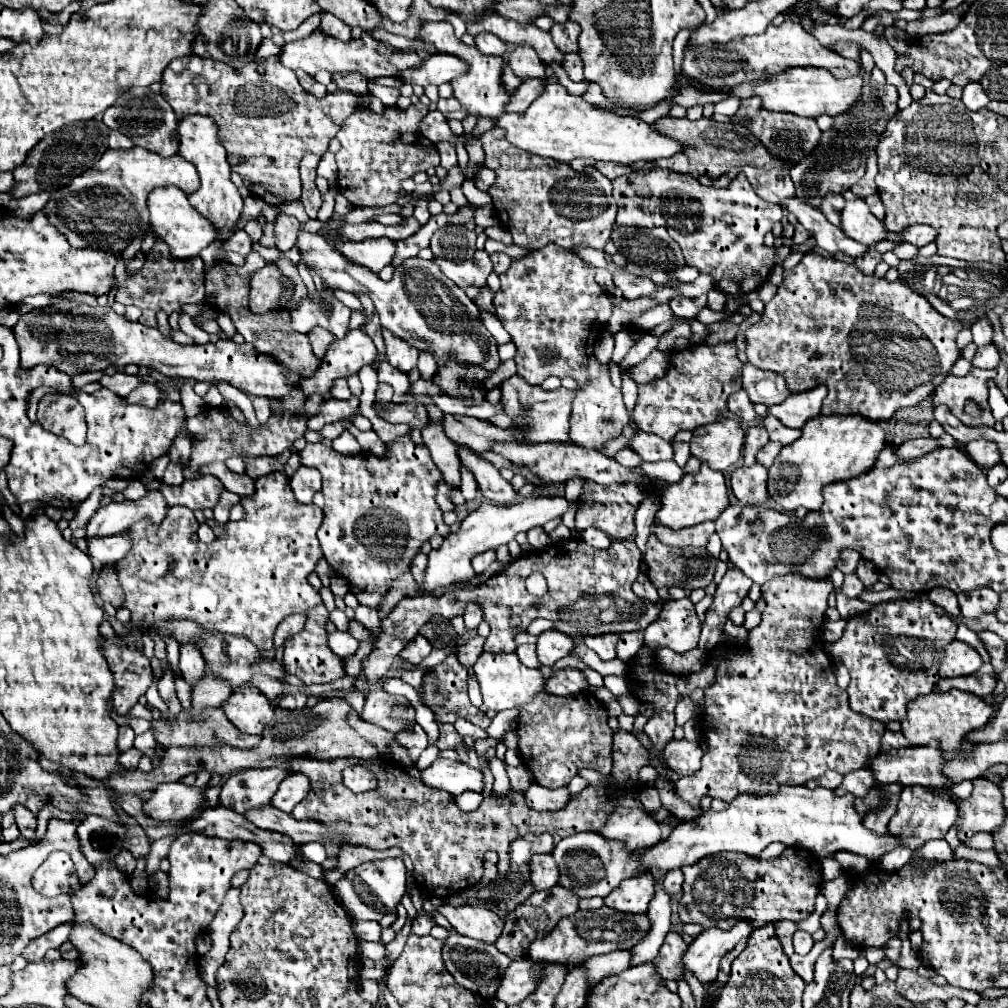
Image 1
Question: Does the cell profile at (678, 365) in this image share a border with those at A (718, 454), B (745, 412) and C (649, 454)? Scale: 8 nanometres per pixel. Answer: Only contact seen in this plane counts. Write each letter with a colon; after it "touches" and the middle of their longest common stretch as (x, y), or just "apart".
A: touches (705, 424)
B: touches (730, 395)
C: touches (654, 434)

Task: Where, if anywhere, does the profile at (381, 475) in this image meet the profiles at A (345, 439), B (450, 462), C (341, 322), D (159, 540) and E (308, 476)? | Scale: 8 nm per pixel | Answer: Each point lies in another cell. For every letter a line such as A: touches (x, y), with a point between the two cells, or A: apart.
A: touches (344, 453)
B: touches (433, 461)
C: apart
D: touches (316, 533)
E: touches (319, 473)

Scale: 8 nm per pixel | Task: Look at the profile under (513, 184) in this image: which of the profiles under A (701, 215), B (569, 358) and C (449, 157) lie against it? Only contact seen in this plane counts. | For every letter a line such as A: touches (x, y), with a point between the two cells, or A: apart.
A: touches (615, 202)
B: touches (553, 243)
C: apart

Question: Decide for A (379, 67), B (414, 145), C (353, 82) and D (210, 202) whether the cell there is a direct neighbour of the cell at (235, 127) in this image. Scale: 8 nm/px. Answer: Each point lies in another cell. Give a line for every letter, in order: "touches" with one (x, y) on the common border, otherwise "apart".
A: touches (284, 65)
B: touches (347, 118)
C: touches (349, 91)
D: touches (217, 133)

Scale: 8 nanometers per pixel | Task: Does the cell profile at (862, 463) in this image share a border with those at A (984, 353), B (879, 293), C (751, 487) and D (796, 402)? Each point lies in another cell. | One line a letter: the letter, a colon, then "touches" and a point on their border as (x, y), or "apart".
A: apart
B: touches (851, 413)
C: touches (767, 484)
D: touches (809, 419)

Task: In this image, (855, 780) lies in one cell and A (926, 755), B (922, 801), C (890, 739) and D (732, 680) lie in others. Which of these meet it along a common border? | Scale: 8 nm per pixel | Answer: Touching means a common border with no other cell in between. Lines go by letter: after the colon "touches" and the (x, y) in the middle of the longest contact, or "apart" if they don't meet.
A: touches (873, 773)
B: apart
C: apart
D: touches (855, 770)

